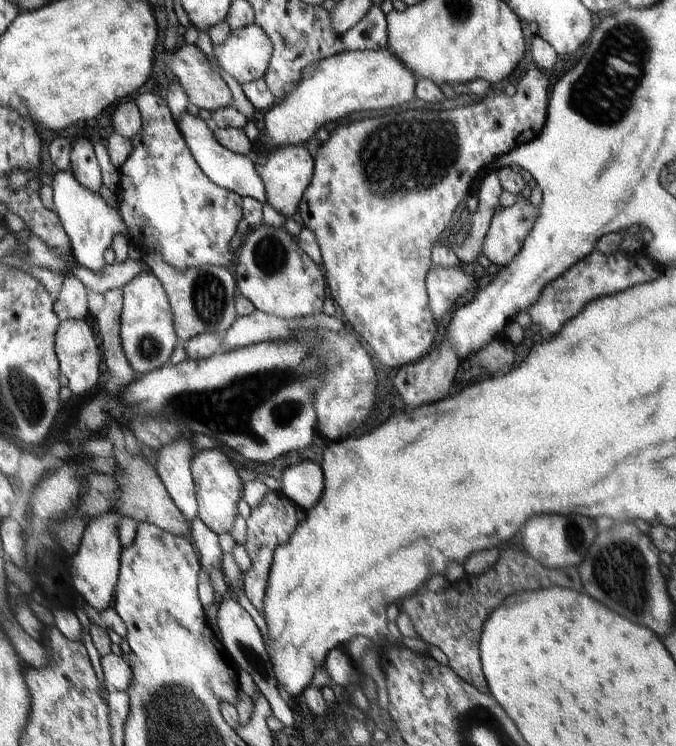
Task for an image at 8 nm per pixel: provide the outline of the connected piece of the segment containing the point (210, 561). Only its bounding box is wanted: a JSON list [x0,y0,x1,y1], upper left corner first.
[191,517,224,576]

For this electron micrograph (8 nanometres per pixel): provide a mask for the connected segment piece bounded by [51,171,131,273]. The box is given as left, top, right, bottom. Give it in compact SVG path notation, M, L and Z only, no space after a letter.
M58 171L52 177L54 212L60 217L63 229L69 238L71 252L80 266L89 271L103 271L104 251L110 248L113 238L118 235L129 238L120 213L109 207L100 193L82 186L70 171Z

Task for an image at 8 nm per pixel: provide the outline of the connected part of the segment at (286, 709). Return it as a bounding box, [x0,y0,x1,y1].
[217,599,294,726]

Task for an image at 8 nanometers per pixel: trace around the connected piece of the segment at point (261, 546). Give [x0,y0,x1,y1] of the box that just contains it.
[243,491,305,614]

